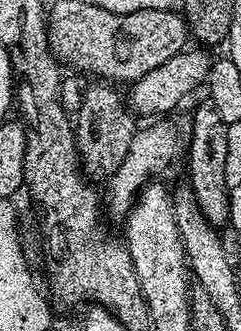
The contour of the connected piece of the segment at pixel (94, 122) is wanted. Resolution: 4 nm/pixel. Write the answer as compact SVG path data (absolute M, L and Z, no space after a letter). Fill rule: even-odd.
M97 80L94 86L86 85L81 92L81 107L75 115L77 156L81 160L81 172L90 180L108 179L123 164L127 148L135 133L135 115L123 105L123 94L116 85ZM117 89L117 90L116 90ZM122 106L122 107L121 107Z

